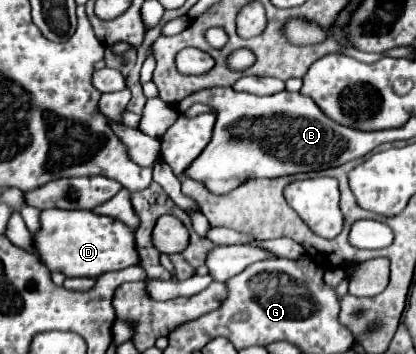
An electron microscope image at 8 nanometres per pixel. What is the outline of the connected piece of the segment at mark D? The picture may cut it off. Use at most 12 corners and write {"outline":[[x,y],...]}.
{"outline":[[43,210],[41,262],[65,276],[139,264],[135,234],[87,210]]}

